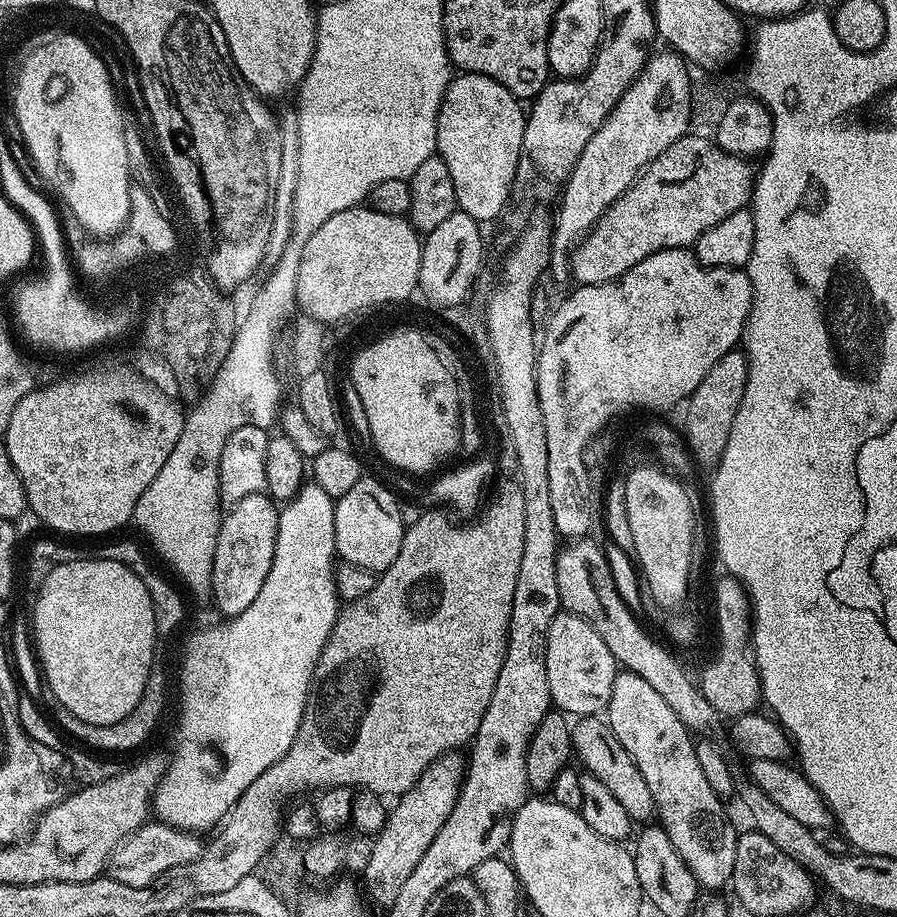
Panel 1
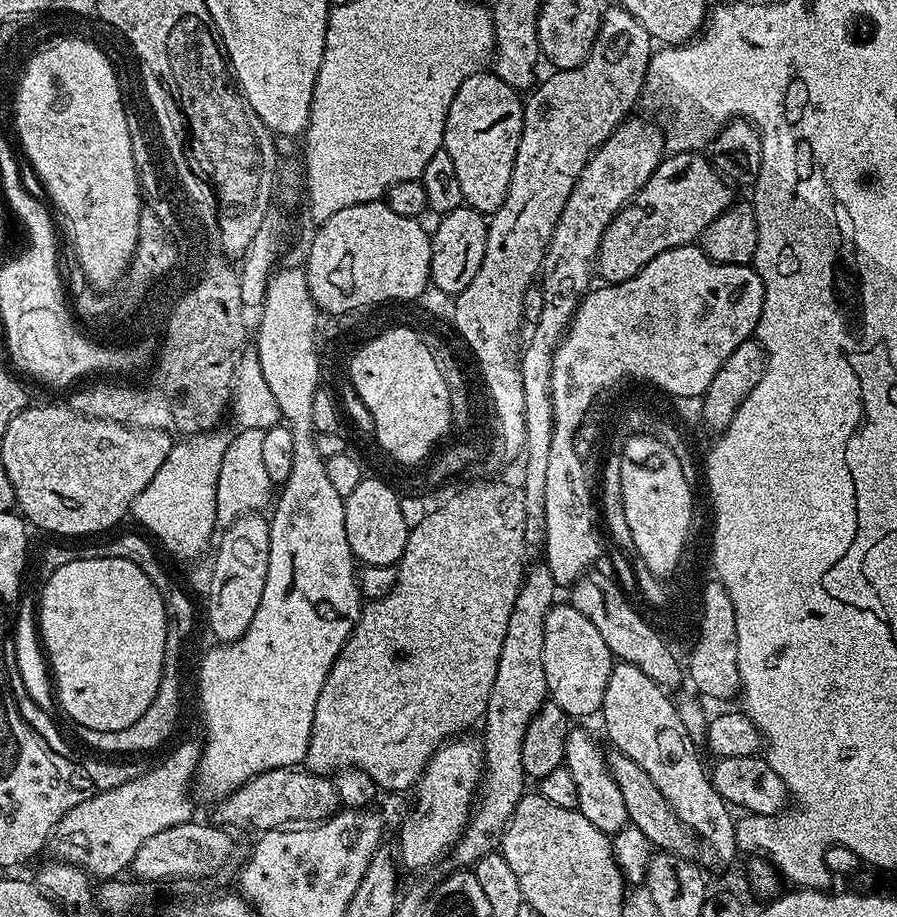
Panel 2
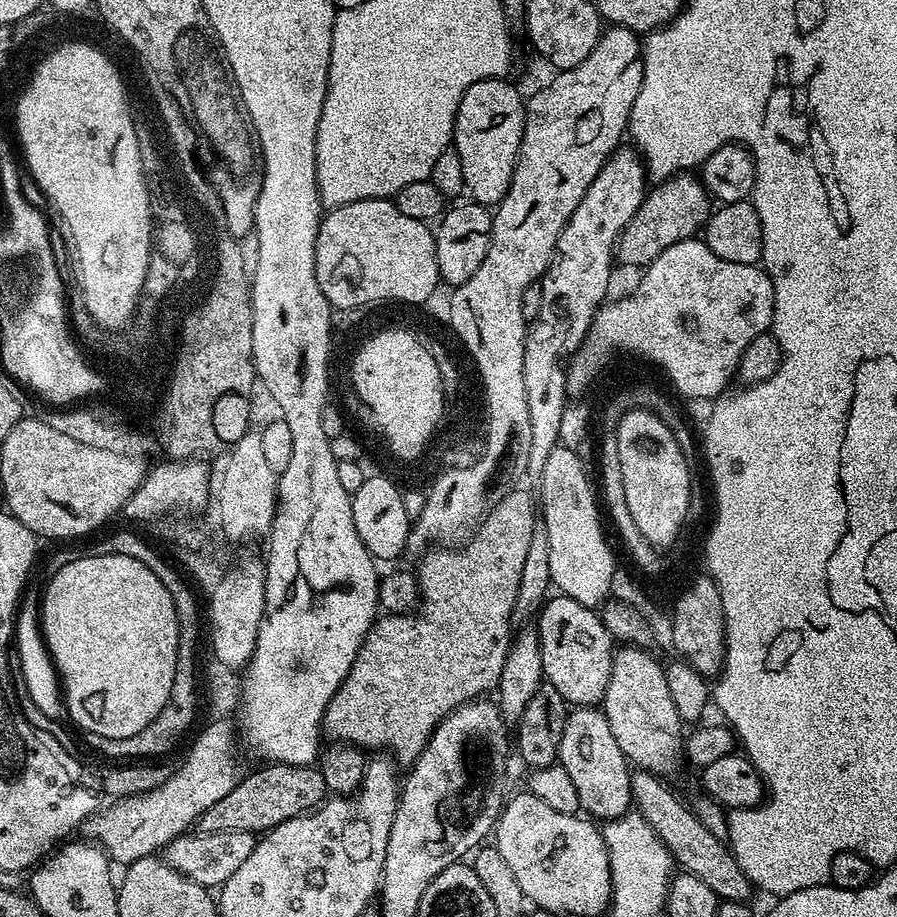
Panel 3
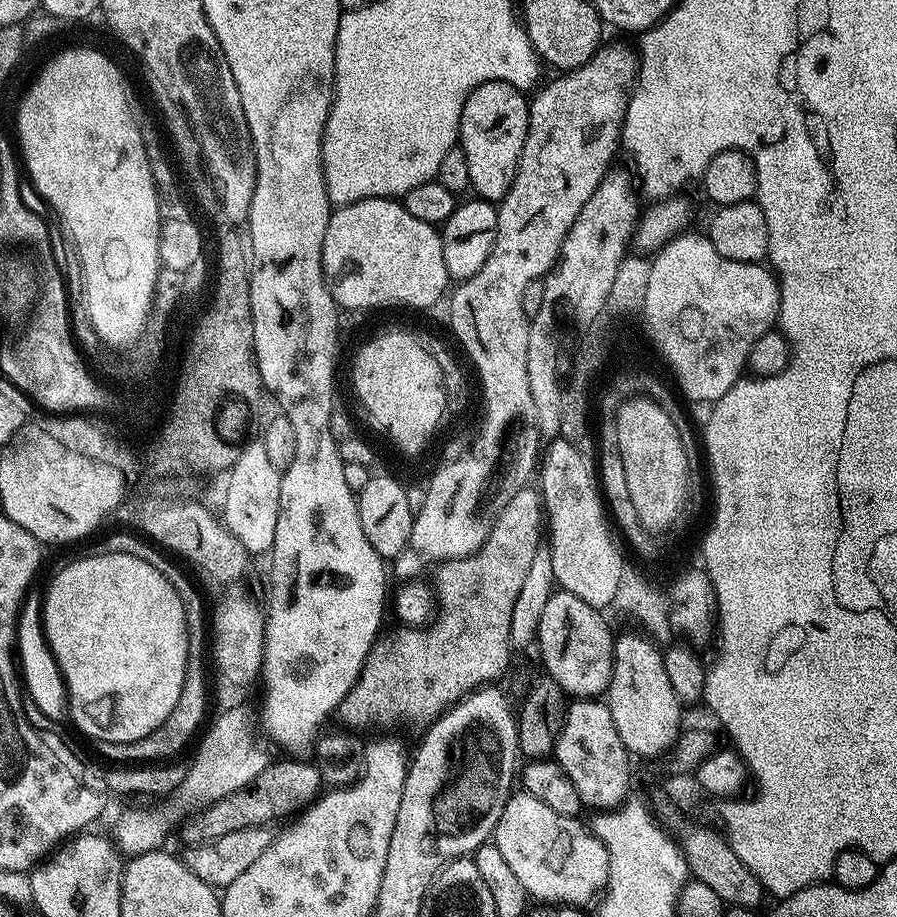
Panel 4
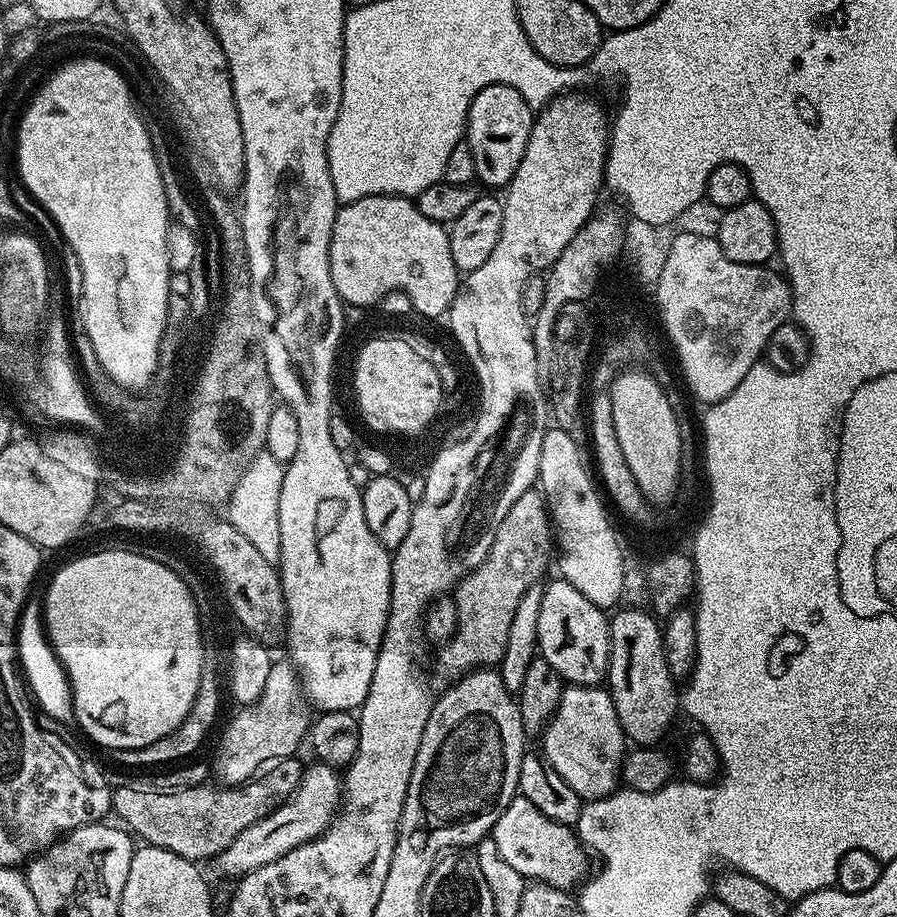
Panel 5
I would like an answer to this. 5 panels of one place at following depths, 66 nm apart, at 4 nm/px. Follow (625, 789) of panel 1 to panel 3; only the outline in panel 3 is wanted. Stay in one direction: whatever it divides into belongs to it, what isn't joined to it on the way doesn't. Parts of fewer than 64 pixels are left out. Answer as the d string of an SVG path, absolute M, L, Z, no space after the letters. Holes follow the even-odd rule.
M632 772L632 803L635 811L654 830L654 834L668 848L673 861L691 876L697 876L720 900L751 901L753 881L738 866L731 847L721 837L710 834L700 821L699 815L692 812L667 788L665 781L650 772Z

